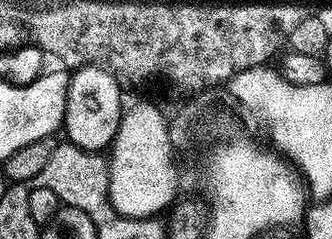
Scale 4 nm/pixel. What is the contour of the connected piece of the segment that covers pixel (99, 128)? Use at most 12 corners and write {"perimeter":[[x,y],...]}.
{"perimeter":[[115,73],[69,76],[62,133],[91,153],[111,146],[122,114]]}

